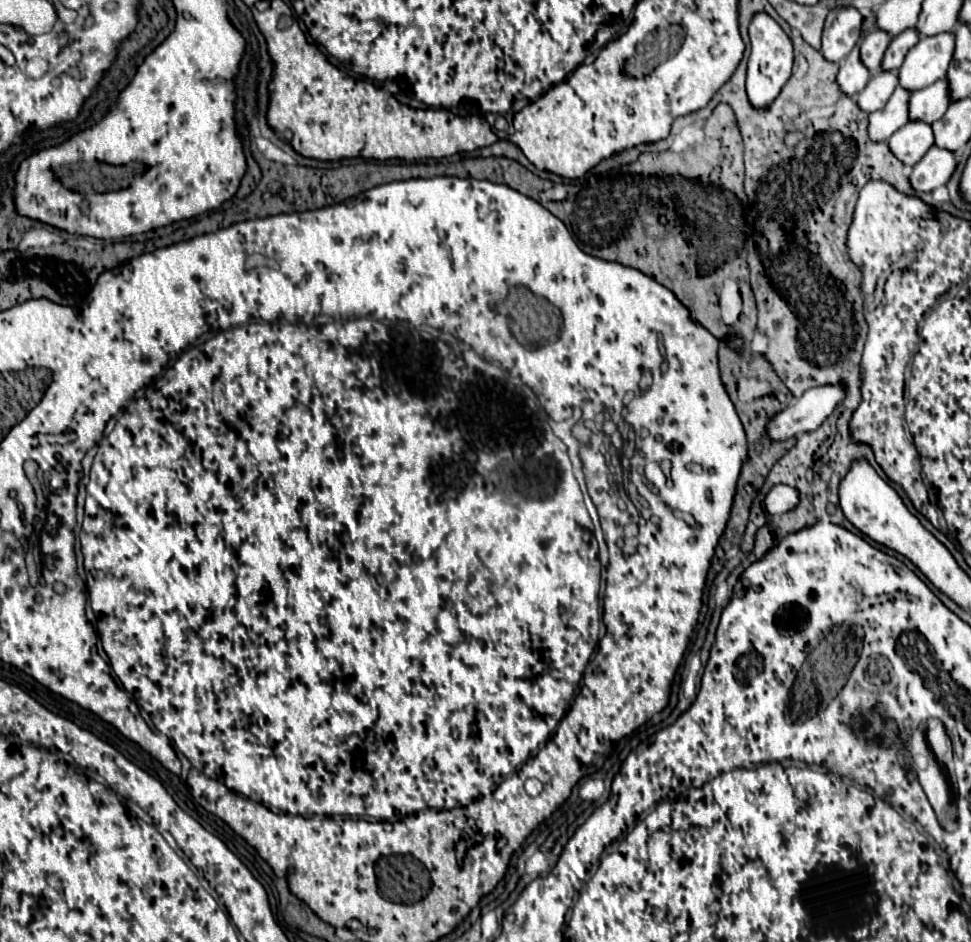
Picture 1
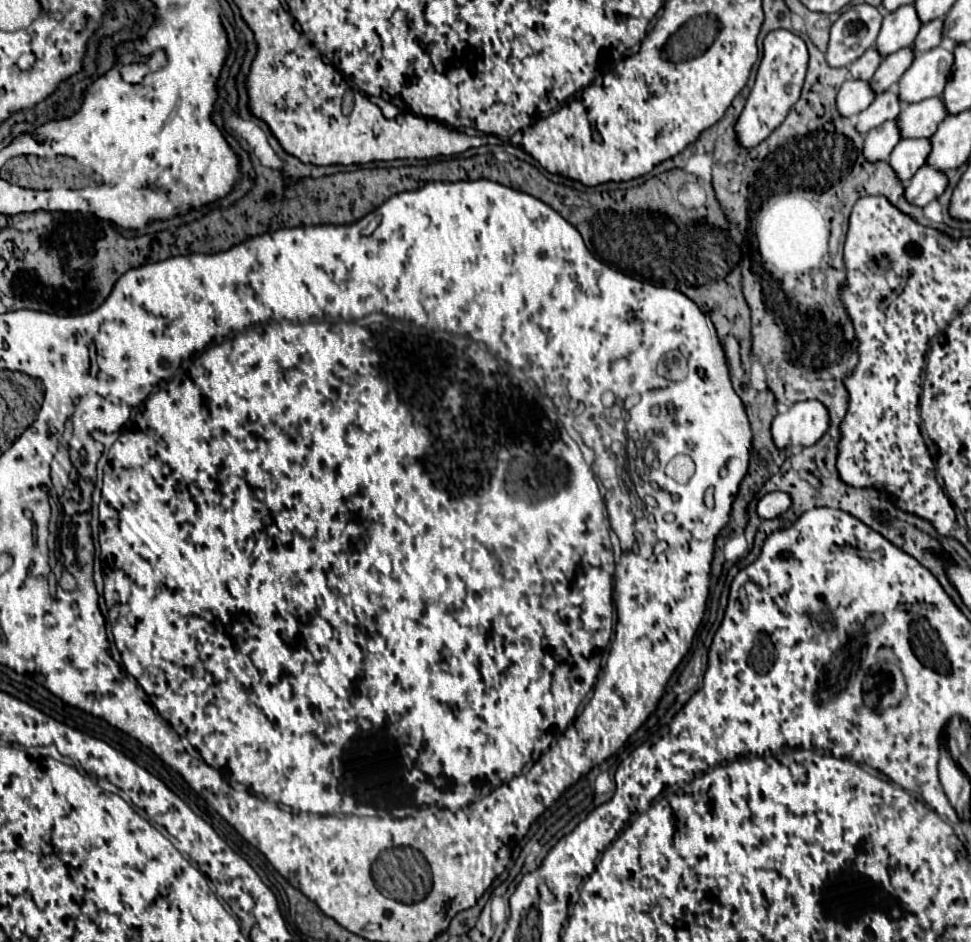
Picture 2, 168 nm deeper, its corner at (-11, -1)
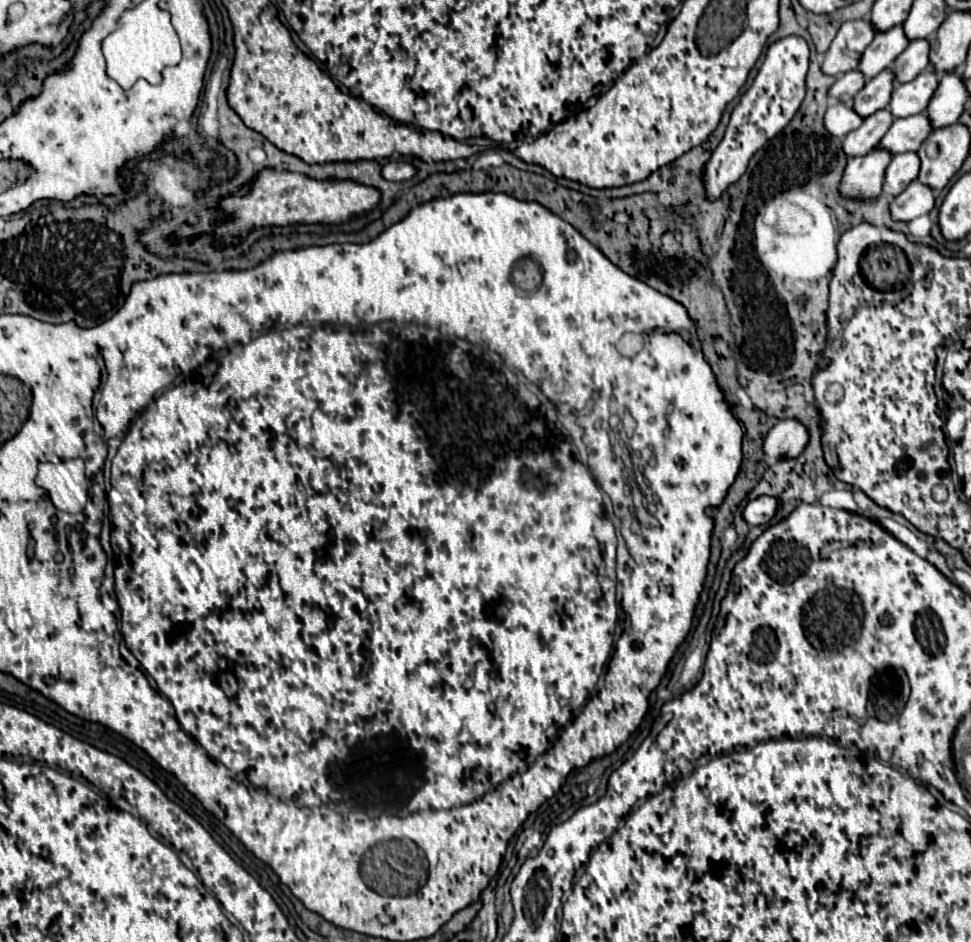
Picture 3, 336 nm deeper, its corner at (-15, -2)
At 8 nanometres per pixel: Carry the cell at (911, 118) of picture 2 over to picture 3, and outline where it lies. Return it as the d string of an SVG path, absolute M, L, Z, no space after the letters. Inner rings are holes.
M919 113L915 117L895 119L889 131L883 135L883 139L877 143L877 149L885 149L891 155L917 151L931 131L933 129L925 113Z

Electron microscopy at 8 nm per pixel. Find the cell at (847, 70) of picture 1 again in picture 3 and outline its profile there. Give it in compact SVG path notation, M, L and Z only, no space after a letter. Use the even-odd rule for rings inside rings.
M833 103L825 113L825 129L827 129L827 133L831 133L835 137L843 137L843 135L851 133L861 123L863 123L863 119L847 105Z

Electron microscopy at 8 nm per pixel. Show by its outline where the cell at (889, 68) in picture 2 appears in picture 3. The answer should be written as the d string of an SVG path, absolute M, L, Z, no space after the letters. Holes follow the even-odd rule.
M885 69L883 73L879 73L879 77L873 77L871 81L867 81L865 87L855 95L853 111L859 117L867 119L875 111L885 109L889 105L889 99L891 99L893 83L895 81L891 81L891 69Z

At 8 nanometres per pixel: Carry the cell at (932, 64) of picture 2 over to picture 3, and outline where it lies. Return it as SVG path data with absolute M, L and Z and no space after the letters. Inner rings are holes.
M925 71L915 81L909 81L907 85L895 85L889 111L895 119L899 117L909 117L923 113L927 109L927 101L931 99L931 93L935 91L937 85L937 73Z

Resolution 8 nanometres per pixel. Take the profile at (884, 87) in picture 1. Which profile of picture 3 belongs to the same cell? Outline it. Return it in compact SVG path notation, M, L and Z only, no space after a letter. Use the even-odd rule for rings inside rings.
M887 109L863 119L861 127L851 131L843 139L845 159L849 161L853 157L861 157L861 155L867 155L869 151L873 151L873 147L879 143L879 137L883 137L883 133L887 133L887 129L891 127L891 121L893 121L893 117Z

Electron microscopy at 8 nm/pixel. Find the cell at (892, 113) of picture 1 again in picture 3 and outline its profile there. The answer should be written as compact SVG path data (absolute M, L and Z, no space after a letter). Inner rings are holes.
M873 149L867 157L855 157L855 161L849 161L839 181L841 195L859 201L877 199L881 195L883 173L889 161L891 155L883 153L883 149Z

